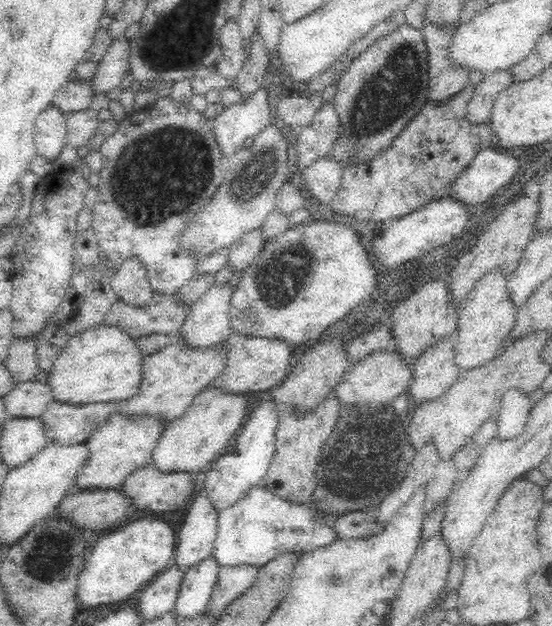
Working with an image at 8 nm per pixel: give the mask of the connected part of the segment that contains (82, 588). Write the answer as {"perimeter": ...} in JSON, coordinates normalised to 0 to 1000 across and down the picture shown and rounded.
{"perimeter":[[[255,829],[255,832],[241,832],[241,835],[225,837],[221,845],[208,842],[212,848],[205,851],[183,853],[174,856],[168,864],[168,880],[158,890],[158,899],[150,906],[150,912],[143,915],[143,925],[138,931],[136,962],[143,966],[143,973],[165,973],[187,963],[228,963],[245,957],[252,947],[252,941],[270,935],[283,922],[288,912],[295,912],[299,906],[308,904],[313,898],[313,887],[317,877],[317,858],[310,840],[288,829],[274,832],[274,829]]]}

